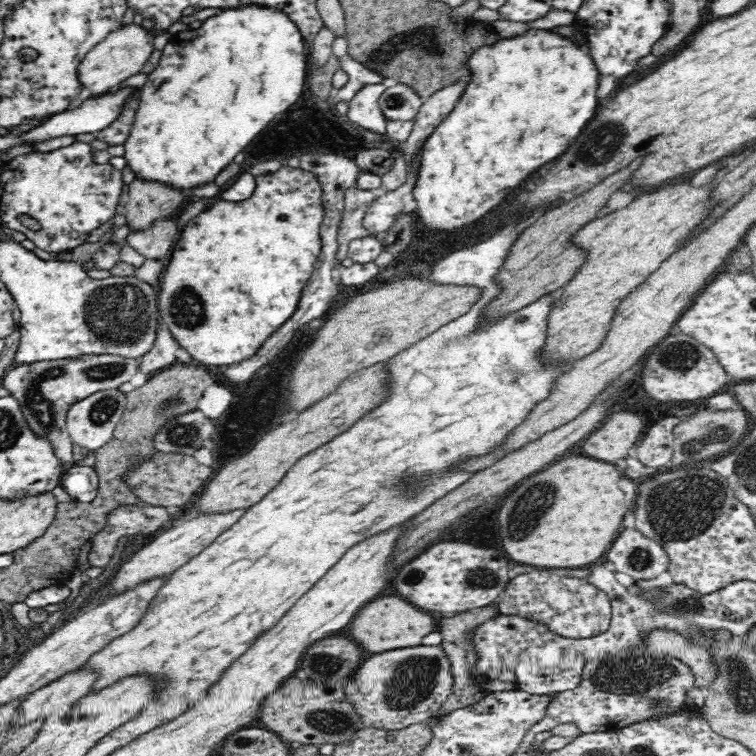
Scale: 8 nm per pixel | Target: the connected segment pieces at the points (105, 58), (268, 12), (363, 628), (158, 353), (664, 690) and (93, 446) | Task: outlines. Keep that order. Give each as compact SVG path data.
M130 23L122 25L111 32L102 42L98 43L78 64L78 79L82 87L90 89L90 97L103 95L110 90L116 90L121 82L130 76L139 74L154 52L154 38L158 31L147 30L141 24Z
M250 4L250 6L242 6L242 8L222 8L224 12L220 12L218 16L212 16L208 20L204 20L202 28L198 28L198 34L190 34L190 29L179 32L175 37L171 36L168 43L162 50L161 58L156 68L148 74L145 84L138 90L139 107L135 112L136 118L132 123L126 142L123 142L125 149L123 157L127 160L127 165L134 172L135 178L140 180L149 180L150 182L160 182L166 186L172 186L178 190L192 190L200 184L210 184L232 160L234 156L254 140L254 136L258 132L262 132L280 112L284 112L288 106L292 106L298 100L301 94L307 89L306 81L306 57L310 55L309 45L302 38L297 24L294 24L290 17L282 11L276 11L275 8L266 6L258 6Z
M378 598L366 604L350 626L350 634L358 644L362 644L368 652L386 652L394 648L410 648L414 644L422 644L422 638L436 630L436 620L430 614L416 610L412 604L400 598Z
M160 324L153 348L140 360L139 371L150 377L162 369L176 363L179 344L173 340L171 332Z
M630 653L622 656L592 656L590 660L586 660L580 684L576 688L558 694L551 694L555 698L548 704L543 720L534 724L526 732L526 736L524 736L524 740L522 740L516 752L528 753L538 733L552 731L555 727L566 723L576 724L582 733L617 732L627 725L648 720L652 715L662 714L662 712L678 713L679 709L686 703L686 692L689 691L690 687L694 686L694 682L695 678L691 668L681 660L668 654L643 653L632 655Z
M119 389L96 391L84 400L75 402L66 417L66 430L74 444L95 451L112 440L114 429L127 407L127 398Z

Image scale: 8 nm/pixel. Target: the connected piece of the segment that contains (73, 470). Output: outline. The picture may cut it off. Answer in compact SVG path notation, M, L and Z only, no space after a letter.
M74 464L62 475L61 487L72 500L88 504L96 498L99 478L94 467Z

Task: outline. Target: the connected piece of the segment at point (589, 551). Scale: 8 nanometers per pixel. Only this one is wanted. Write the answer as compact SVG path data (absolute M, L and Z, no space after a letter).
M572 456L552 464L550 468L546 468L536 476L522 480L508 494L508 498L500 508L504 550L516 562L530 566L544 566L544 569L573 570L600 560L608 552L612 542L620 536L624 514L628 512L624 492L618 488L620 478L622 472L618 472L608 462L586 458L586 456Z

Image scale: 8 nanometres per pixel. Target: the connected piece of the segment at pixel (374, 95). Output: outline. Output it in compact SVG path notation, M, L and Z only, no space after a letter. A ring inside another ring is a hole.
M383 84L362 86L348 102L347 117L370 132L386 135L386 117L377 101L385 90Z

